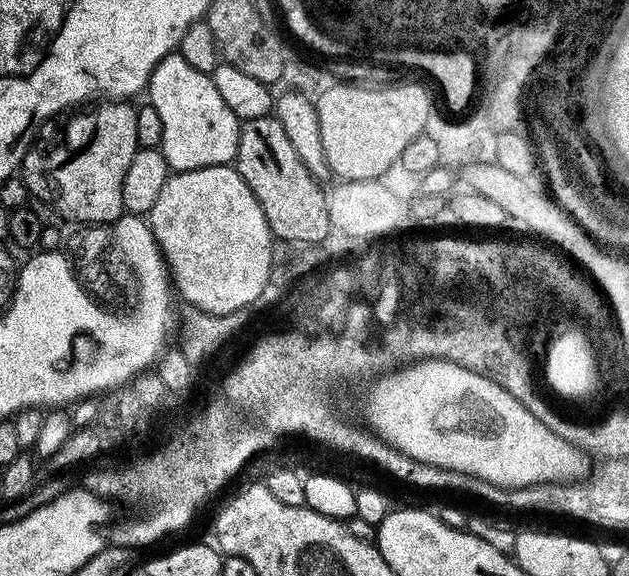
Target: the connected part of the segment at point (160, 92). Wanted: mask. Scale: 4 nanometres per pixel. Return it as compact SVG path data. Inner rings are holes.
M175 52L156 64L148 83L149 94L148 102L156 108L163 124L160 149L171 171L224 166L237 159L240 120L216 92L211 75L196 72L182 54Z

